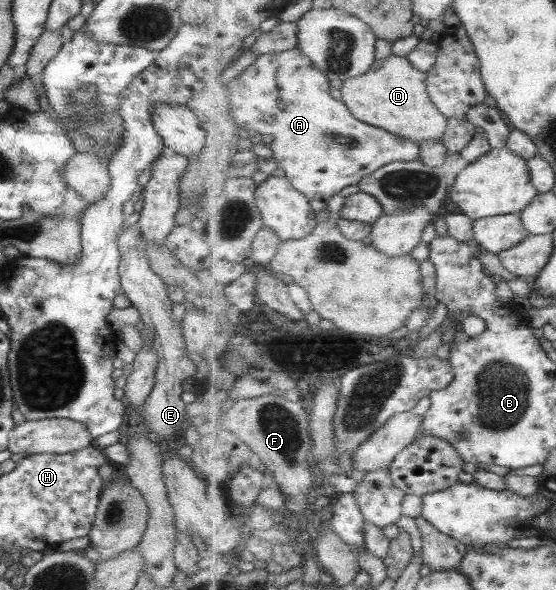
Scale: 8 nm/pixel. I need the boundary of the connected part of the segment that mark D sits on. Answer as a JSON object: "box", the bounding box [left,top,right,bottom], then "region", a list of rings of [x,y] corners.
{"box":[341,53,449,145],"region":[[[391,53],[385,59],[376,60],[373,68],[363,76],[347,78],[343,81],[341,101],[346,103],[351,114],[369,125],[379,126],[391,134],[398,134],[400,137],[419,143],[419,145],[422,142],[438,141],[447,132],[449,121],[431,101],[430,91],[426,83],[427,77],[427,72],[416,69],[406,57]]]}

